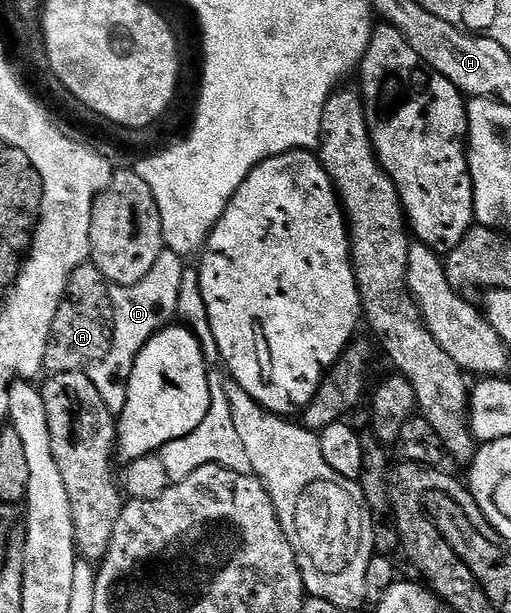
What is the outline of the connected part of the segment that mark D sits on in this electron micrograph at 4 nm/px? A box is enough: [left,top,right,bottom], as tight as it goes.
[89,249,187,415]

